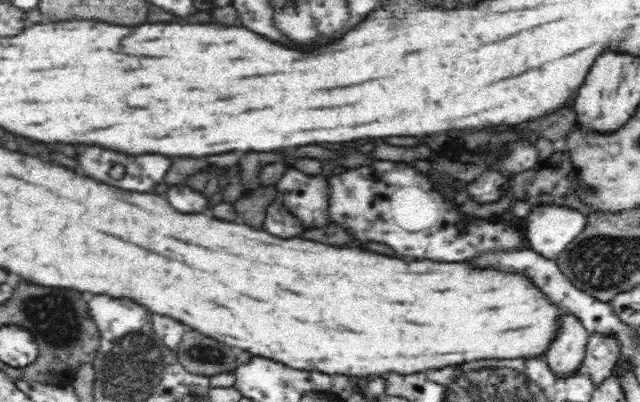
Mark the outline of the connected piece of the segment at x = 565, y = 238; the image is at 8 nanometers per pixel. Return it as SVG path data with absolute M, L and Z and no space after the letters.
M568 206L532 207L526 216L526 244L537 254L554 260L584 231L584 220L584 214Z

